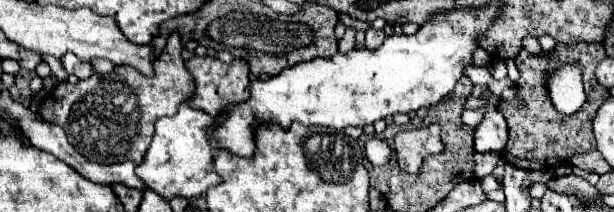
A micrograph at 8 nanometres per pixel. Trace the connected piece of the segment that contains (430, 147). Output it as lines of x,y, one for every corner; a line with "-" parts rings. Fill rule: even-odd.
437,125
401,131
395,135
397,163
407,173
417,173
423,163
423,157
433,155
433,153
441,153
441,151
443,151
443,145
439,139

